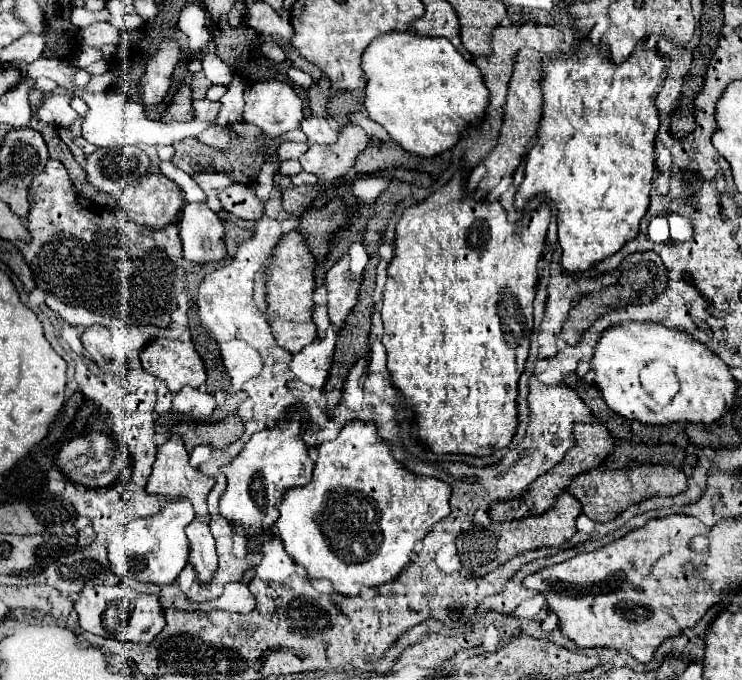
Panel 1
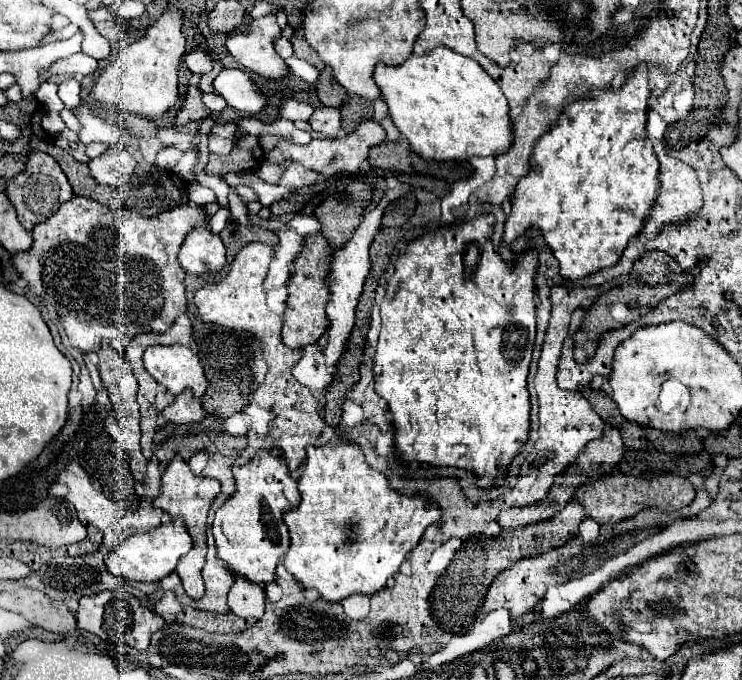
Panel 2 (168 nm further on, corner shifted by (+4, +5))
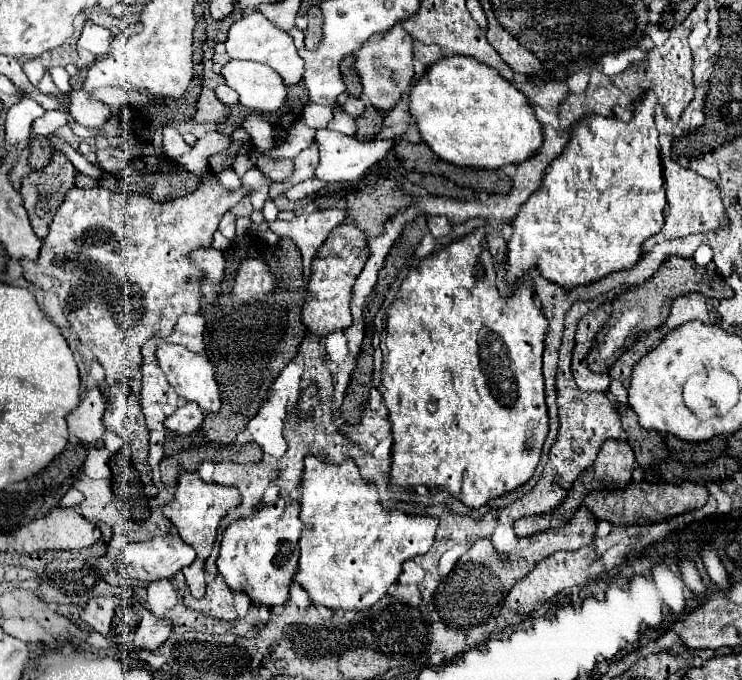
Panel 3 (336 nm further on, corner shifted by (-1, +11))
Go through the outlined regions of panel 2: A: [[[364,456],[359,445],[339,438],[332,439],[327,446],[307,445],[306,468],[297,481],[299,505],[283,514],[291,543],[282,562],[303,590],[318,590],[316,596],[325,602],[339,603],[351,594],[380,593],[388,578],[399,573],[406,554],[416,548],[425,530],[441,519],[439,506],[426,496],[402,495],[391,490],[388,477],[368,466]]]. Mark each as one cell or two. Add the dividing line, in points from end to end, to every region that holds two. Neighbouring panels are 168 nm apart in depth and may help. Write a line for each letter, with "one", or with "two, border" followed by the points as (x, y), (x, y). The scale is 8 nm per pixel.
A: one

